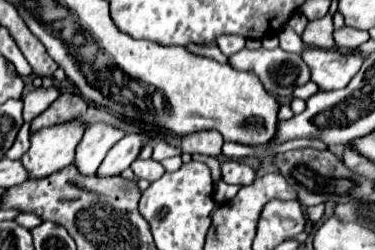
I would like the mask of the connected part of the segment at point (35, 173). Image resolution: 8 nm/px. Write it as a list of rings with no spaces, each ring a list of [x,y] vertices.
[[[65,122],[63,126],[49,126],[31,134],[31,148],[21,162],[31,178],[45,178],[69,166],[75,158],[75,148],[83,138],[87,126],[83,122]]]

